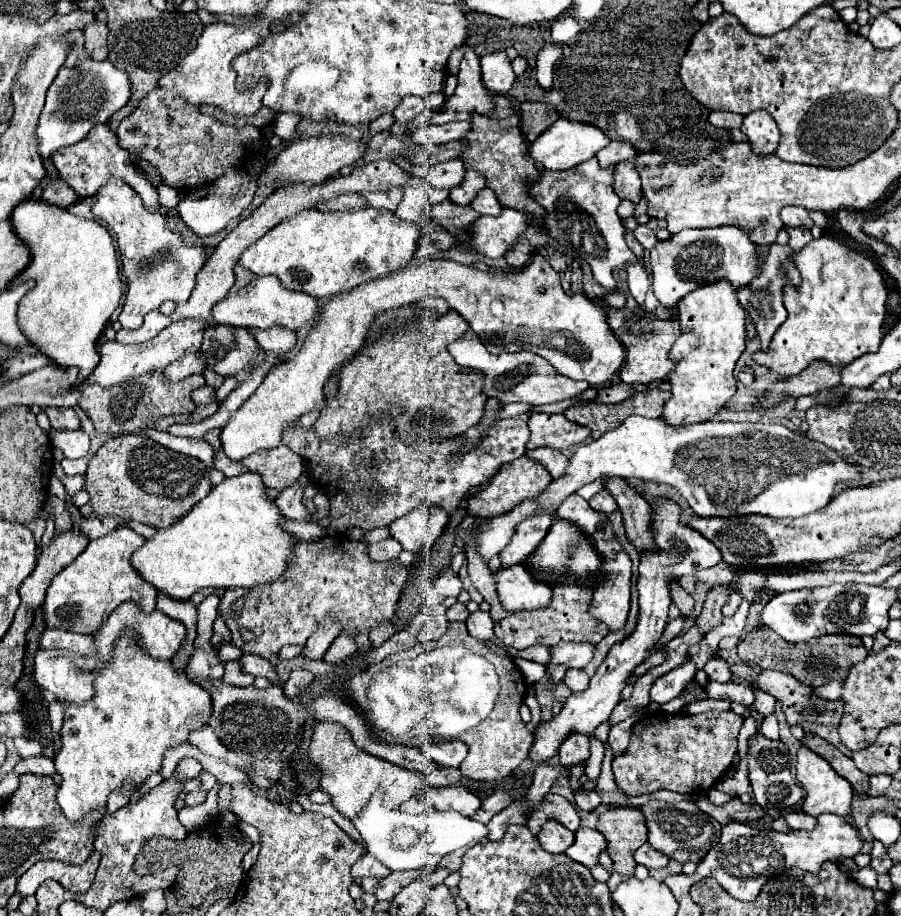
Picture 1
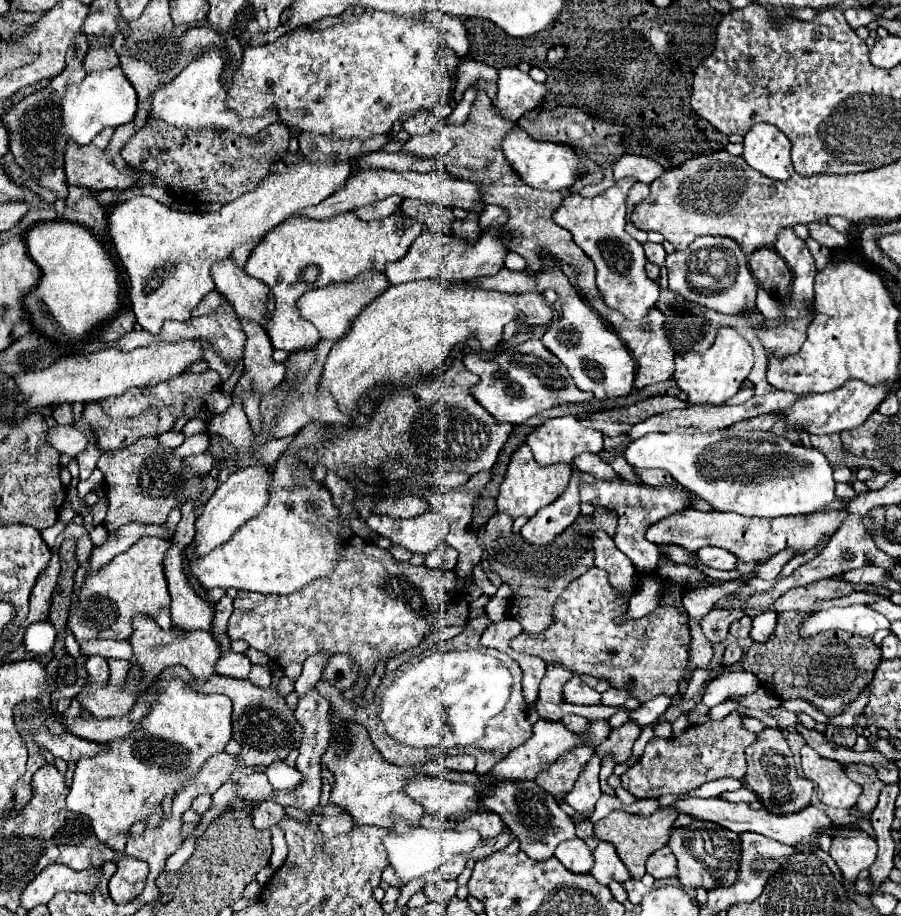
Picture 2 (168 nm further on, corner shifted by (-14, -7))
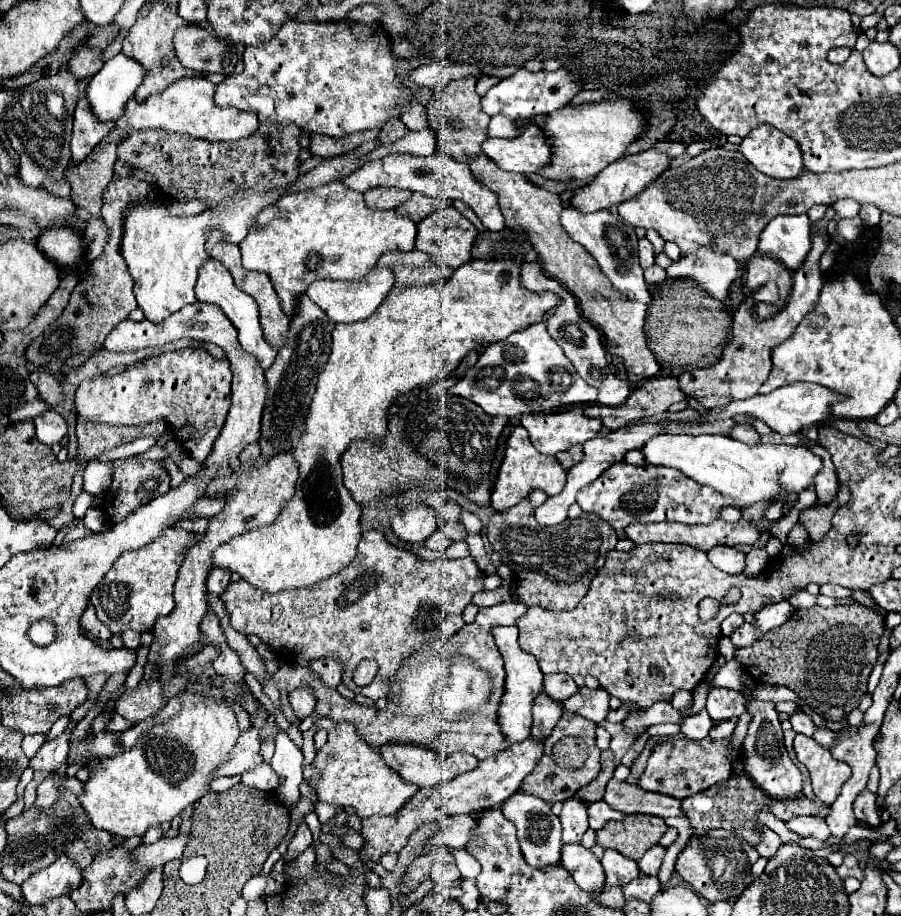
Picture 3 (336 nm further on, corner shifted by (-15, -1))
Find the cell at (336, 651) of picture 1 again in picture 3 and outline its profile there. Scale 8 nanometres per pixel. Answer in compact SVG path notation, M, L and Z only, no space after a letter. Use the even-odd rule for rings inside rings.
M329 658L313 660L313 662L309 662L309 670L311 670L311 674L319 676L325 686L331 686L331 688L335 688L341 682L341 674L343 674L343 666L339 666L339 662L335 662L333 658L331 660Z

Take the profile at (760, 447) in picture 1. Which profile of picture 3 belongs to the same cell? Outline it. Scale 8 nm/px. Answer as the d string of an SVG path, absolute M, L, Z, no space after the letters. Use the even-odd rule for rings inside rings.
M657 434L643 446L643 456L655 466L671 466L687 474L699 484L707 484L719 490L723 496L733 498L741 506L773 504L781 498L795 498L807 488L821 470L821 458L809 452L805 446L787 444L755 444L747 446L727 436L673 436Z

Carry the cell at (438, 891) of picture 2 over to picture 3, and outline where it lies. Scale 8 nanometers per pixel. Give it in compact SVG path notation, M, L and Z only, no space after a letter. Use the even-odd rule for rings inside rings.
M441 864L441 866L433 866L433 872L431 872L431 878L437 886L443 886L443 884L451 884L453 880L457 880L461 874L457 870L455 864L447 866L447 864Z

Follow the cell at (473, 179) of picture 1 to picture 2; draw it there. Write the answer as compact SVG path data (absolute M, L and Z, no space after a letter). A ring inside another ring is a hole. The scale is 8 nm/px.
M468 212L468 216L464 220L456 220L452 224L452 232L458 238L466 238L470 242L474 242L480 236L480 224L478 224L480 214L478 212Z

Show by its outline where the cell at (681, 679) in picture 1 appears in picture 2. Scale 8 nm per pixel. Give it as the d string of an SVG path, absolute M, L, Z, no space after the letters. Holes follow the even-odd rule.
M668 694L656 696L656 698L648 700L646 704L642 704L638 710L632 710L630 720L638 720L638 724L642 724L642 726L646 726L650 722L656 722L666 712L670 702L672 702L672 696L668 696Z

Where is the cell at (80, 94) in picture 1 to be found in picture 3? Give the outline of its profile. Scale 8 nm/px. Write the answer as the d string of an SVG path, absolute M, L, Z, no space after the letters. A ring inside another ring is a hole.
M123 52L105 62L87 88L93 114L103 122L117 120L123 114L123 104L135 96L145 74L145 68Z

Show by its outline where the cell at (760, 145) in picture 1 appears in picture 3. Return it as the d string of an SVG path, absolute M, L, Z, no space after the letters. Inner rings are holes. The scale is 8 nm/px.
M757 126L743 138L739 150L765 176L791 180L803 172L803 158L797 142L773 126Z

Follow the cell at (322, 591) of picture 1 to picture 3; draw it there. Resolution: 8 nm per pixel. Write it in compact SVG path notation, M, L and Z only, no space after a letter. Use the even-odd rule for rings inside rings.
M369 530L363 532L355 560L339 574L331 576L327 582L321 582L315 588L283 590L269 594L263 590L255 590L245 580L237 580L237 582L229 582L227 592L225 596L221 596L221 600L229 614L231 626L245 636L257 634L265 644L273 648L277 658L281 658L283 662L289 662L295 656L303 656L305 660L335 658L343 664L343 684L357 694L377 700L391 696L389 690L391 678L399 672L401 664L413 652L421 650L425 644L429 646L437 640L447 640L465 626L461 612L471 602L473 594L485 590L483 588L485 578L487 574L479 570L479 566L471 556L457 560L429 562L415 556L411 550L403 550L389 544L383 532ZM365 658L375 660L379 664L379 672L369 686L357 686L353 682L353 670Z

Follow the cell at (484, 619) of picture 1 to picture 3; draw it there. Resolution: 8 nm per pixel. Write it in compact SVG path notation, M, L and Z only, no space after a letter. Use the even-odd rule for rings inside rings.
M497 626L493 630L495 644L501 652L501 658L505 662L505 692L497 710L497 724L501 726L503 736L507 738L509 744L517 744L529 738L531 730L531 708L535 698L543 690L543 672L539 670L535 658L527 652L523 652L518 644L518 628L516 626Z

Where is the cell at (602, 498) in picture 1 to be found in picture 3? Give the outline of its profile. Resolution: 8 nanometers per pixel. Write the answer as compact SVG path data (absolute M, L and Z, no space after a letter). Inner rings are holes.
M527 498L509 512L495 512L485 528L491 548L501 554L517 578L521 602L525 606L543 606L547 610L571 610L587 594L595 574L603 568L607 552L617 544L615 532L593 514L581 514L575 520L563 520L557 526L541 526L535 520L535 508Z

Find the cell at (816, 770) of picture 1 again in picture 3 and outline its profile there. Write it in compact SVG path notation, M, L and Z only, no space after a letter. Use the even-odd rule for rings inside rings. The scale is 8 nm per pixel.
M797 734L793 740L797 760L809 770L815 796L831 806L841 794L841 786L851 778L851 768L831 756L827 748L821 748L813 738Z

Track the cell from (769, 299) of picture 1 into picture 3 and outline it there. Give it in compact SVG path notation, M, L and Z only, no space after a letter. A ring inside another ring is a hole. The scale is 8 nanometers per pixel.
M775 216L759 236L757 252L797 270L811 250L811 222L803 216Z

